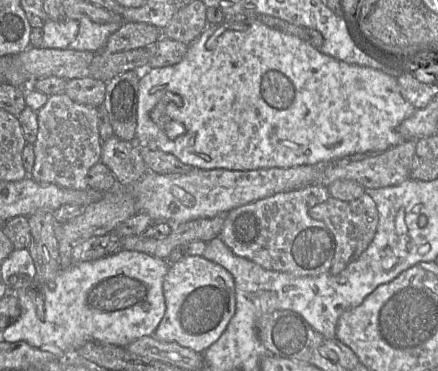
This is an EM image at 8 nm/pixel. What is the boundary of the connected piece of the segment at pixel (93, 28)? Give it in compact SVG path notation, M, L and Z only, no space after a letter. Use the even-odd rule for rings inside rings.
M89 18L79 20L79 32L70 43L69 49L77 51L101 52L108 37L116 32L122 23L95 23Z

